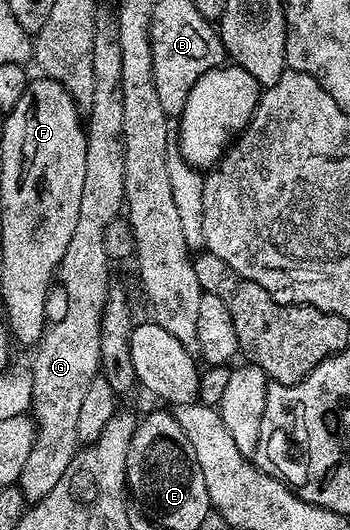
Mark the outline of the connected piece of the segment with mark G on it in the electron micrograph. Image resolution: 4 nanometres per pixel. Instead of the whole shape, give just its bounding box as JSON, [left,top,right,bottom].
[19,22,124,500]

